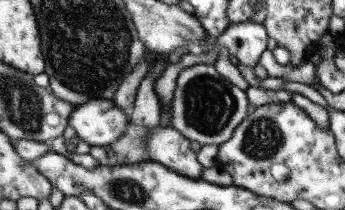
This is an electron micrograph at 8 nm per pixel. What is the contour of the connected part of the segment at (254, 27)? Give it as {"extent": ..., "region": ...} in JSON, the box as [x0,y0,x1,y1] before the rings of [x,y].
{"extent":[217,21,270,67],"region":[[[248,21],[230,25],[217,41],[242,65],[254,67],[260,63],[262,55],[269,51],[270,37],[263,23]]]}

